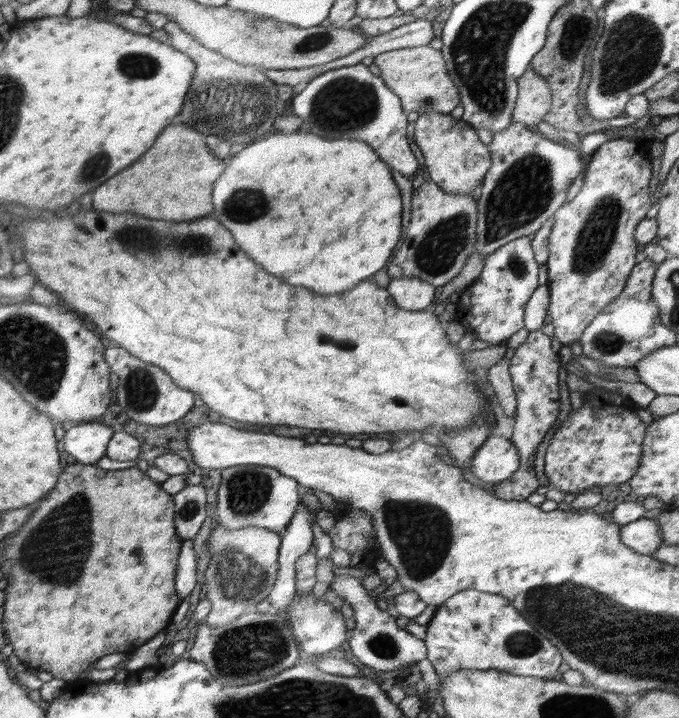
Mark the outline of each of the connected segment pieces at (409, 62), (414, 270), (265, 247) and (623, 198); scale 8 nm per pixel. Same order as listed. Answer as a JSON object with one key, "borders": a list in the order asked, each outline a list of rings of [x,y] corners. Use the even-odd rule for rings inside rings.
{"borders":[[[[430,45],[382,52],[374,57],[373,62],[380,69],[380,77],[386,86],[400,98],[405,113],[418,112],[421,115],[432,111],[448,114],[461,102],[458,89],[448,76],[441,51],[434,50]]],[[[422,183],[412,196],[412,218],[402,246],[388,262],[386,272],[390,279],[419,279],[438,289],[444,287],[461,271],[474,252],[477,201],[469,194],[448,194],[436,183]]],[[[276,132],[235,154],[212,192],[214,216],[266,272],[318,294],[354,288],[390,260],[402,234],[402,200],[390,170],[364,142],[324,140],[310,132]]],[[[612,139],[598,147],[584,168],[584,183],[575,198],[563,204],[554,213],[554,226],[548,236],[549,258],[548,283],[550,305],[547,314],[552,317],[554,335],[562,345],[571,345],[580,340],[586,326],[612,300],[624,291],[636,255],[641,247],[634,238],[637,224],[646,218],[654,203],[650,196],[652,178],[652,154],[644,144],[633,143],[630,139]]]]}

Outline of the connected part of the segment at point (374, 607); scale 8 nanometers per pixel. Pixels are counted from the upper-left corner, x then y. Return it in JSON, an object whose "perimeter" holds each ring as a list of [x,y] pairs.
{"perimeter":[[[336,575],[329,588],[345,601],[350,602],[353,609],[355,626],[349,633],[348,644],[352,654],[379,673],[404,668],[410,662],[424,660],[426,658],[426,645],[424,639],[402,630],[396,624],[394,617],[386,611],[378,608],[377,599],[372,598],[364,588],[362,582],[350,575]]]}

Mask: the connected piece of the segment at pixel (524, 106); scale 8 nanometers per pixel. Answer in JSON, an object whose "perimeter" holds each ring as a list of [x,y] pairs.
{"perimeter":[[[524,72],[518,79],[518,96],[512,109],[512,123],[534,126],[543,120],[550,110],[552,92],[542,76],[532,72]]]}

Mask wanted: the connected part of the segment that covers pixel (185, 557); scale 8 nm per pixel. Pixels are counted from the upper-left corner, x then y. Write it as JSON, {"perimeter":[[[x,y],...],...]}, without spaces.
{"perimeter":[[[192,539],[185,540],[180,548],[178,558],[175,587],[178,593],[178,606],[194,590],[196,576],[198,576],[198,567],[195,558],[195,550]]]}

